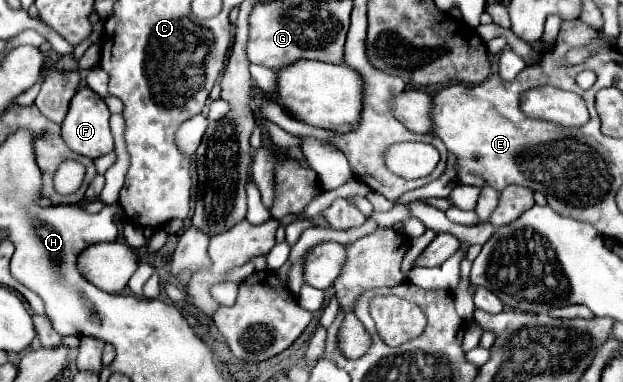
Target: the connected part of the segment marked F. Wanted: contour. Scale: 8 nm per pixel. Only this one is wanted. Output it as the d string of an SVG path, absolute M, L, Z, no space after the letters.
M81 87L71 99L69 113L63 121L63 141L69 145L71 151L91 157L91 159L97 159L113 151L113 135L109 129L109 109L105 101L89 87Z

